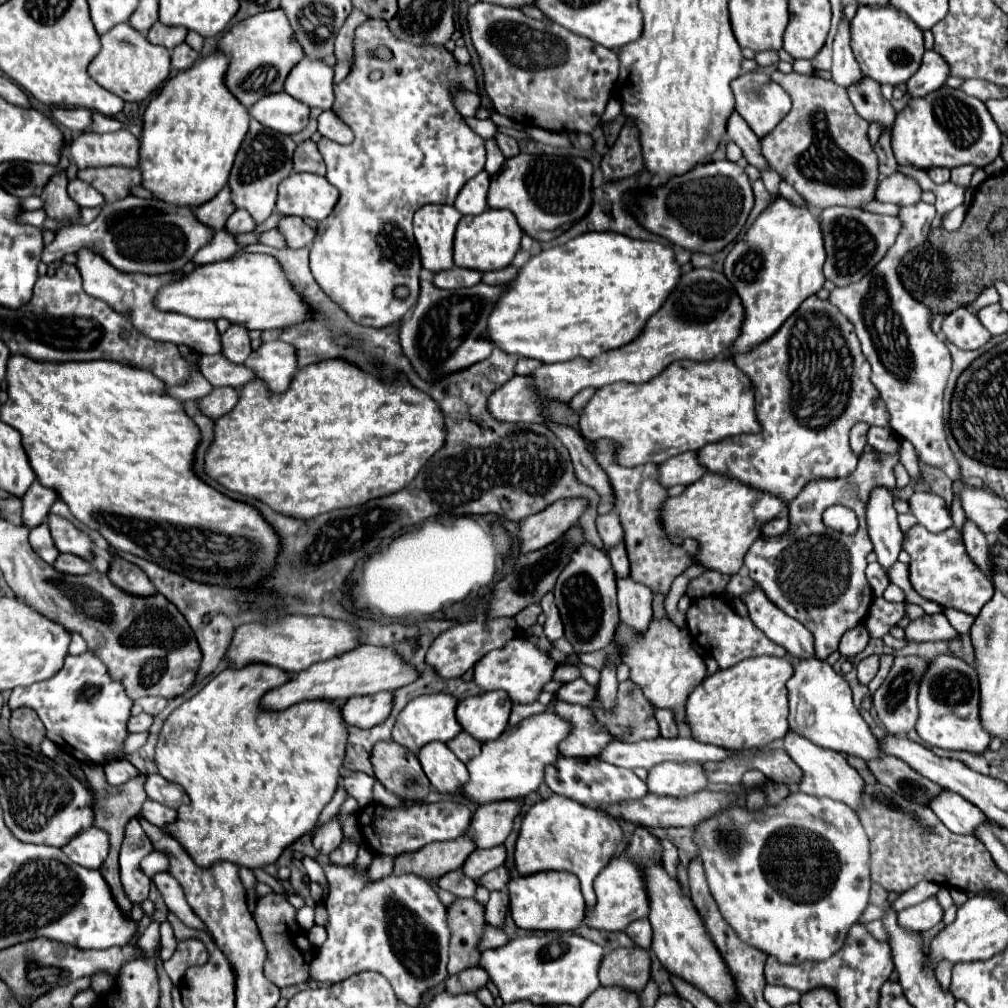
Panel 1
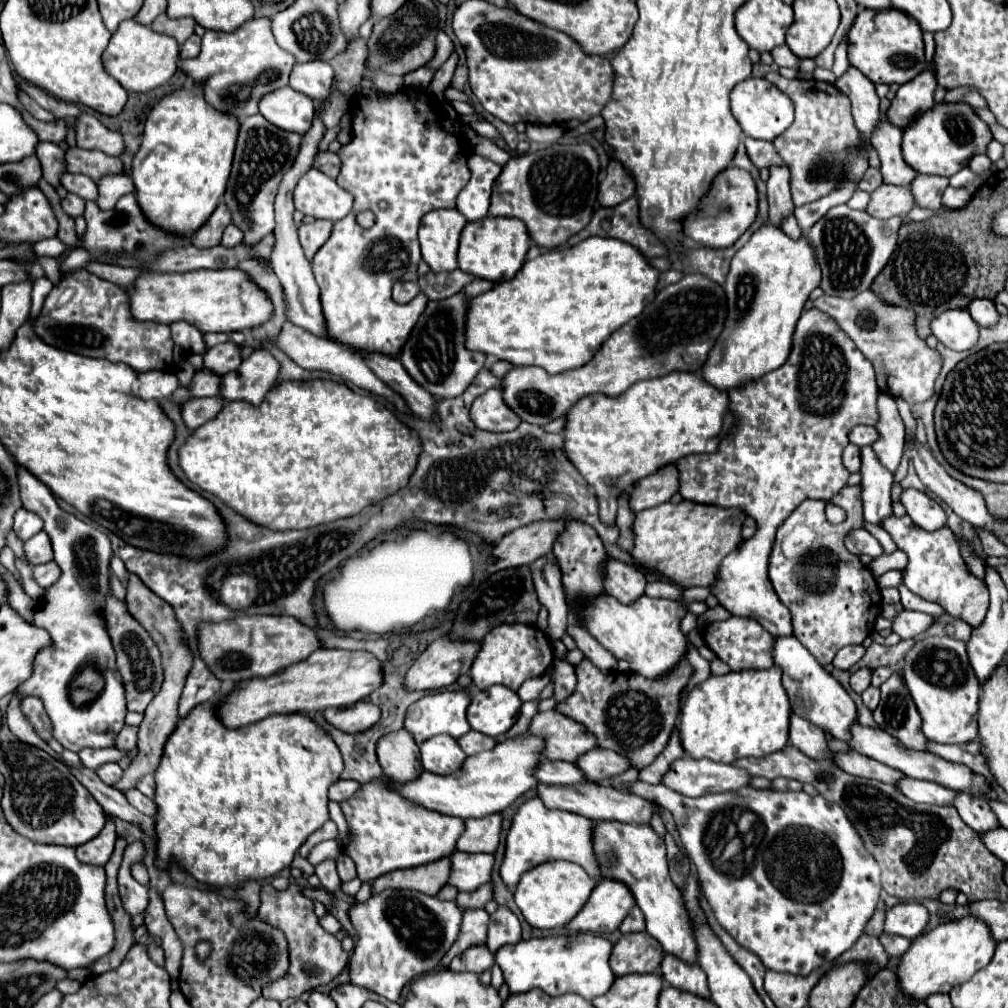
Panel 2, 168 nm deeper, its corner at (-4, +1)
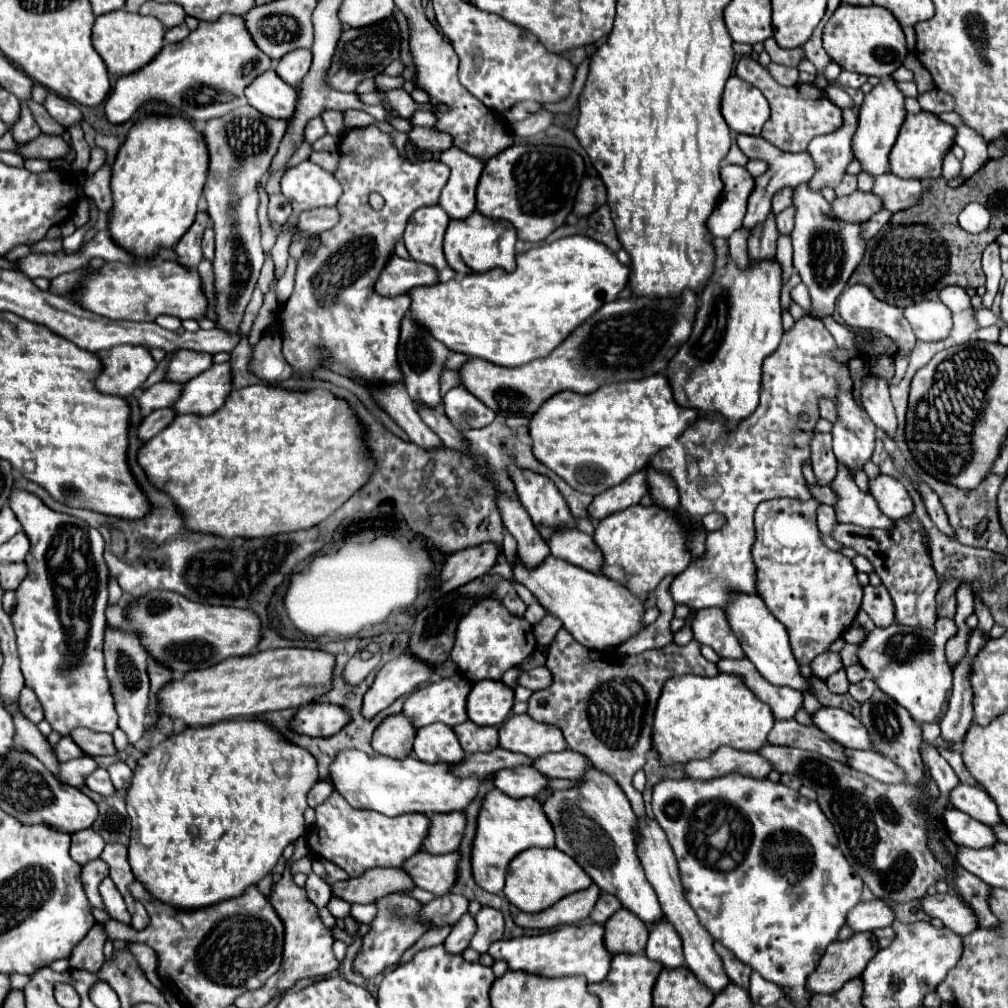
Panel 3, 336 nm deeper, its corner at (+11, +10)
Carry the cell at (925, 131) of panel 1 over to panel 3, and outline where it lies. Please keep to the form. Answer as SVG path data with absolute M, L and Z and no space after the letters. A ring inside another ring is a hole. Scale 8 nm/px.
M923 111L917 115L907 115L889 155L891 173L901 179L919 179L919 181L925 177L941 177L943 157L951 149L953 141L955 129L947 123L941 123L935 115Z

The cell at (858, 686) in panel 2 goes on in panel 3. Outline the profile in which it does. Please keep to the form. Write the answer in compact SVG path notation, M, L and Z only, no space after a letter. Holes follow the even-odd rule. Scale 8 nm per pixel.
M845 669L837 671L835 675L831 675L831 677L827 679L827 687L829 687L831 693L837 693L837 695L847 693L847 689L849 689L849 681L847 681L847 677L845 677Z

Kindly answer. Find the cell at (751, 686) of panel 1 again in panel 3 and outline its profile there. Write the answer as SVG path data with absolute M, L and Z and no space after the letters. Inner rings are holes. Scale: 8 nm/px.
M719 673L715 677L681 675L671 677L657 701L653 723L653 745L661 765L705 759L721 745L743 751L759 751L773 729L769 705L759 701L739 677Z

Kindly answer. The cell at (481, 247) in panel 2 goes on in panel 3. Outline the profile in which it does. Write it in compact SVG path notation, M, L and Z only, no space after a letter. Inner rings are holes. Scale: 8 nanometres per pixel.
M475 211L469 219L449 223L445 231L445 257L447 257L449 267L459 275L485 273L495 267L513 271L515 269L515 241L517 241L517 235L509 223L493 221ZM507 227L509 227L509 239L499 239Z

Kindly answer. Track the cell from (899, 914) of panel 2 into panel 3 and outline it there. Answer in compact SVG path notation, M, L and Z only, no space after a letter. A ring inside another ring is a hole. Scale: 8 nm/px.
M873 899L867 903L859 903L853 911L849 911L845 925L849 925L857 933L887 927L893 921L895 921L893 911L881 899Z

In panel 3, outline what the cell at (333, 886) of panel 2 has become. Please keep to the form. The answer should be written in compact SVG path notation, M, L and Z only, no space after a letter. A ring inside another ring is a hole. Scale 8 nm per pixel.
M311 873L311 875L307 877L305 891L307 891L307 895L309 895L309 901L311 901L317 909L323 909L323 907L329 903L329 899L331 899L331 889L329 889L329 885L327 885L325 881L321 881L315 873Z

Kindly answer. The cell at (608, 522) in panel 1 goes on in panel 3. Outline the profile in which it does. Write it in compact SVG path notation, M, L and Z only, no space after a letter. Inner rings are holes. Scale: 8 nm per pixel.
M651 375L639 381L623 381L603 385L595 393L579 395L561 391L553 395L537 413L531 415L529 435L533 441L533 455L561 479L565 479L573 489L589 495L599 495L609 487L619 485L629 475L647 467L649 457L659 453L663 447L677 439L687 427L697 421L697 411L683 409L675 403L669 381L663 375Z

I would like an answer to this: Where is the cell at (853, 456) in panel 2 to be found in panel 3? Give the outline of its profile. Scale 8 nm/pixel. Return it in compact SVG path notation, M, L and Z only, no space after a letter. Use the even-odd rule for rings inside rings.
M815 433L811 441L811 463L817 485L831 485L837 475L837 459L831 449L831 433Z

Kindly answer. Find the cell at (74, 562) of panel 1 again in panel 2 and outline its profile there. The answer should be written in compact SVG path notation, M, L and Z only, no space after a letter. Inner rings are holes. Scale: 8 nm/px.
M54 560L52 562L46 562L46 564L40 564L40 566L34 568L34 578L44 588L52 586L58 580L58 576L60 576L60 568L54 566Z

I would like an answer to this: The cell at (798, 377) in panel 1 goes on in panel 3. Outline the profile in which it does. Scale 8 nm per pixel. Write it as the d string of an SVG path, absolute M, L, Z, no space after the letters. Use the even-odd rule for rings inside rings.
M803 317L795 323L791 331L787 331L781 339L781 345L765 359L763 363L763 381L761 381L761 403L753 415L743 419L733 433L725 431L725 423L719 415L707 415L691 425L671 447L661 449L651 459L651 465L667 475L671 475L679 487L681 507L687 509L691 517L703 517L707 513L721 513L725 517L725 525L719 531L711 531L707 535L707 557L701 561L693 561L681 575L675 577L669 591L675 605L687 605L689 609L703 607L723 607L731 601L737 591L755 595L755 565L751 559L751 547L755 543L755 527L753 513L761 501L789 497L807 501L811 499L807 491L807 483L801 473L803 461L809 459L809 441L813 439L813 427L819 419L817 401L827 397L835 401L839 389L851 389L853 381L849 377L847 365L837 365L831 359L831 351L837 349L831 333L825 329L821 321L813 317ZM801 413L809 415L809 421L803 423L799 419Z

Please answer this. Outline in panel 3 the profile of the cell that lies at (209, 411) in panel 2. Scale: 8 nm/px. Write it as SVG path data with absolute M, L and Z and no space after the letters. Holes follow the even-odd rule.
M157 409L153 411L149 417L143 419L143 423L137 429L137 437L141 441L149 441L151 437L155 437L159 431L163 431L171 421L175 419L171 409Z

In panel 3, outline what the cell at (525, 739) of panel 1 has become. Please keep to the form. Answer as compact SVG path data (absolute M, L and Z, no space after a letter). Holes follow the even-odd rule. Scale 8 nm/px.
M345 749L337 753L329 765L329 779L335 791L355 809L369 809L389 817L397 817L401 813L433 815L463 811L475 799L479 781L457 779L449 773L449 767L449 763L429 765L415 759L413 755L405 759L393 759L385 755L367 755L355 749Z

